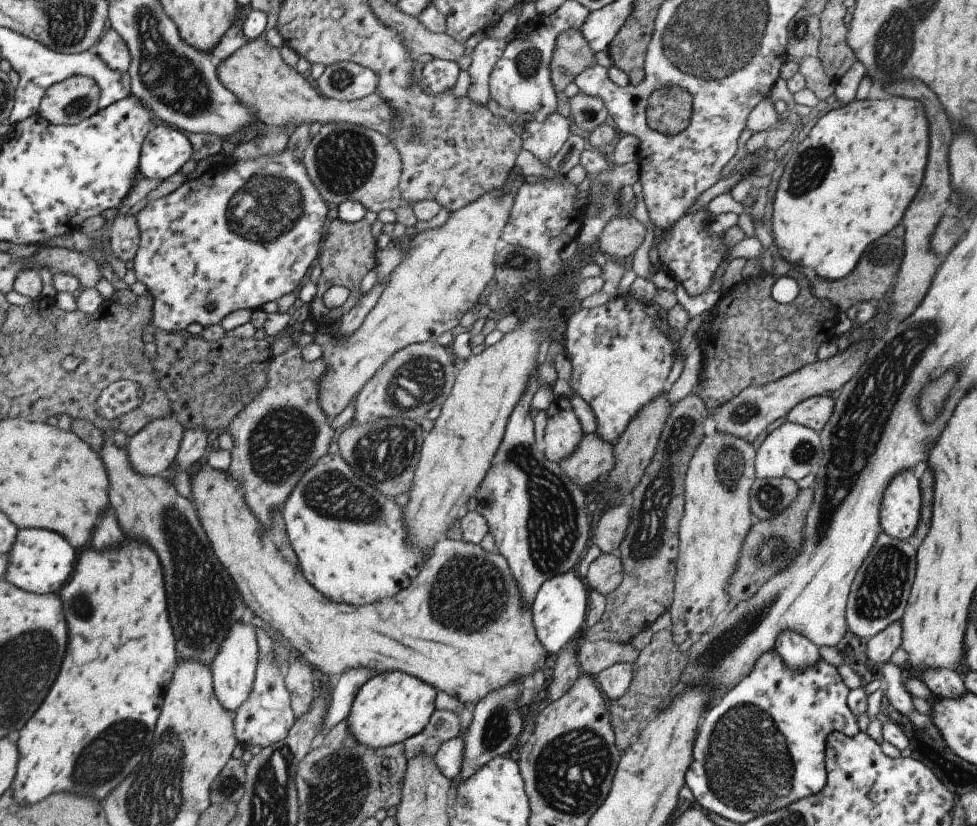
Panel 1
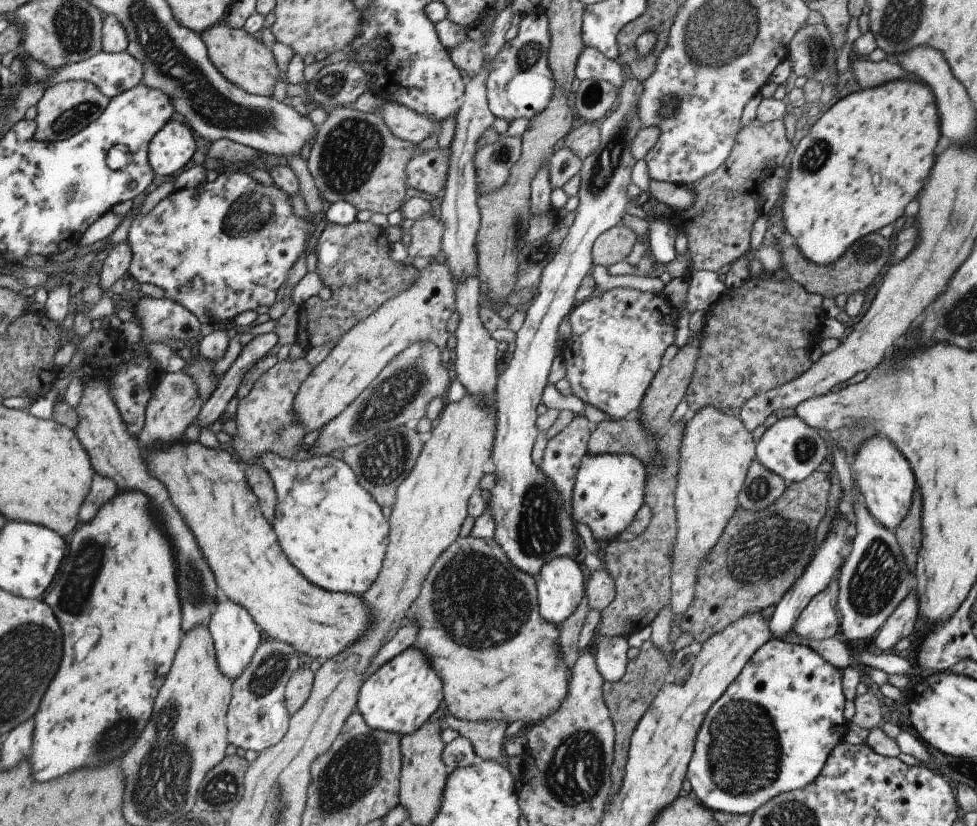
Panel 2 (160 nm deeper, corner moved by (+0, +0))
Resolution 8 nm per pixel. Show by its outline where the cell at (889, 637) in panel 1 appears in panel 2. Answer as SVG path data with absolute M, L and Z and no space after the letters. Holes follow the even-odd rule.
M911 590L902 598L896 609L887 617L887 620L884 620L877 631L877 635L873 636L875 646L882 652L891 650L898 640L911 634L917 617L918 600Z

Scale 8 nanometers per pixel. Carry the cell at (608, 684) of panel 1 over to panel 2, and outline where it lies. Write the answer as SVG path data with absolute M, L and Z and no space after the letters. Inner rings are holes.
M623 635L599 637L595 645L592 646L591 650L594 655L594 661L596 664L596 669L599 674L604 678L604 681L609 681L610 683L617 682L625 672L625 665L628 663L627 656L627 637Z

